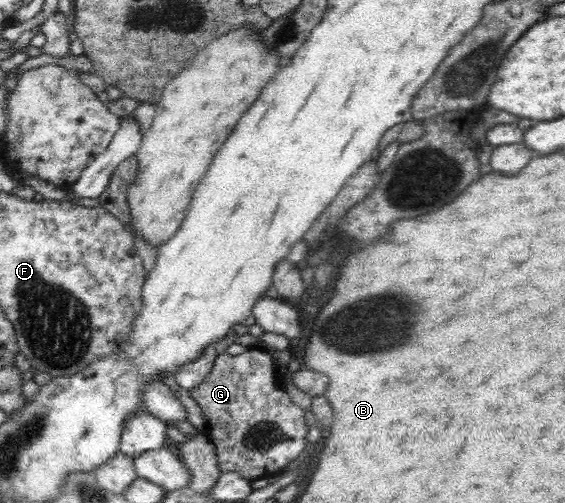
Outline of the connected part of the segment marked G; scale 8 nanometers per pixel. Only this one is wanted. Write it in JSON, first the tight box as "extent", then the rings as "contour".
{"extent":[187,349,308,483],"contour":[[[250,349],[239,355],[230,355],[226,351],[221,351],[221,353],[213,359],[213,367],[211,367],[211,371],[205,375],[205,379],[203,379],[197,387],[187,389],[189,397],[197,403],[201,409],[201,413],[203,413],[203,418],[205,418],[206,429],[204,433],[210,439],[212,449],[215,451],[217,470],[219,470],[219,473],[235,472],[238,477],[243,477],[243,479],[251,483],[261,478],[267,478],[276,472],[280,473],[288,463],[297,459],[297,456],[299,456],[305,448],[305,438],[308,433],[307,423],[305,421],[305,411],[297,406],[287,394],[282,385],[282,377],[278,376],[278,374],[275,373],[275,370],[273,370],[274,362],[275,361],[273,361],[271,356],[267,354],[267,351],[264,352],[261,349]]]}

